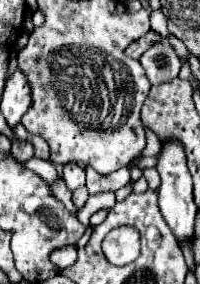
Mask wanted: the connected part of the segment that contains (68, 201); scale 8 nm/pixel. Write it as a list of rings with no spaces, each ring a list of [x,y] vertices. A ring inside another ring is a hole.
[[[58,178],[56,182],[50,184],[50,192],[52,192],[66,208],[70,208],[70,212],[78,212],[78,210],[74,210],[74,206],[72,206],[72,192],[68,190],[68,186],[64,184],[62,178]]]

